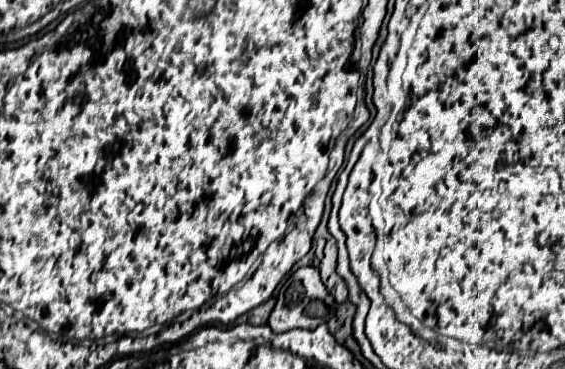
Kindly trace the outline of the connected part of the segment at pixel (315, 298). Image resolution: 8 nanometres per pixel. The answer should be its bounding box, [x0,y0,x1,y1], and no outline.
[268,266,336,332]

